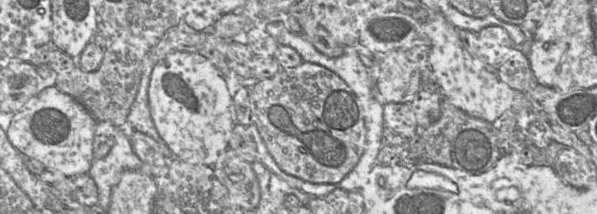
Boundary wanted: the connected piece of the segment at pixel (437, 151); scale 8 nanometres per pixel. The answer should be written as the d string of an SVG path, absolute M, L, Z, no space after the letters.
M442 99L439 118L426 128L419 128L429 162L455 168L470 174L480 174L492 168L500 158L498 130L493 123L469 116Z

